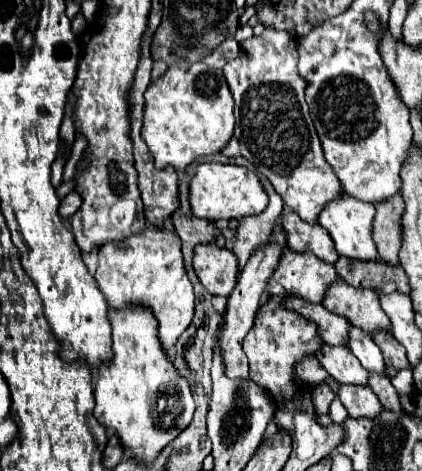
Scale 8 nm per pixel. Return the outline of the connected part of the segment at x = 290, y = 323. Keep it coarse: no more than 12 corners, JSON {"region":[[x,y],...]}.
{"region":[[270,297],[244,339],[250,379],[276,405],[292,367],[322,343],[316,325]]}

